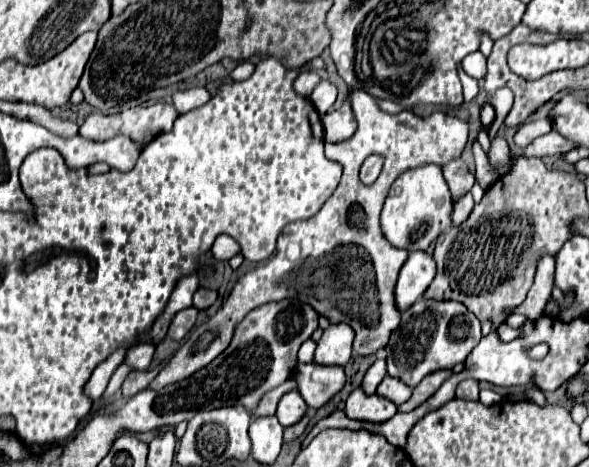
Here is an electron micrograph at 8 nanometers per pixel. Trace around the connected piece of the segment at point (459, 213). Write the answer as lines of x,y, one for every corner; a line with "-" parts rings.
464,195
456,205
454,205
454,213
452,213
452,225
462,225
464,219
468,219
468,213
472,213
474,201
472,195

